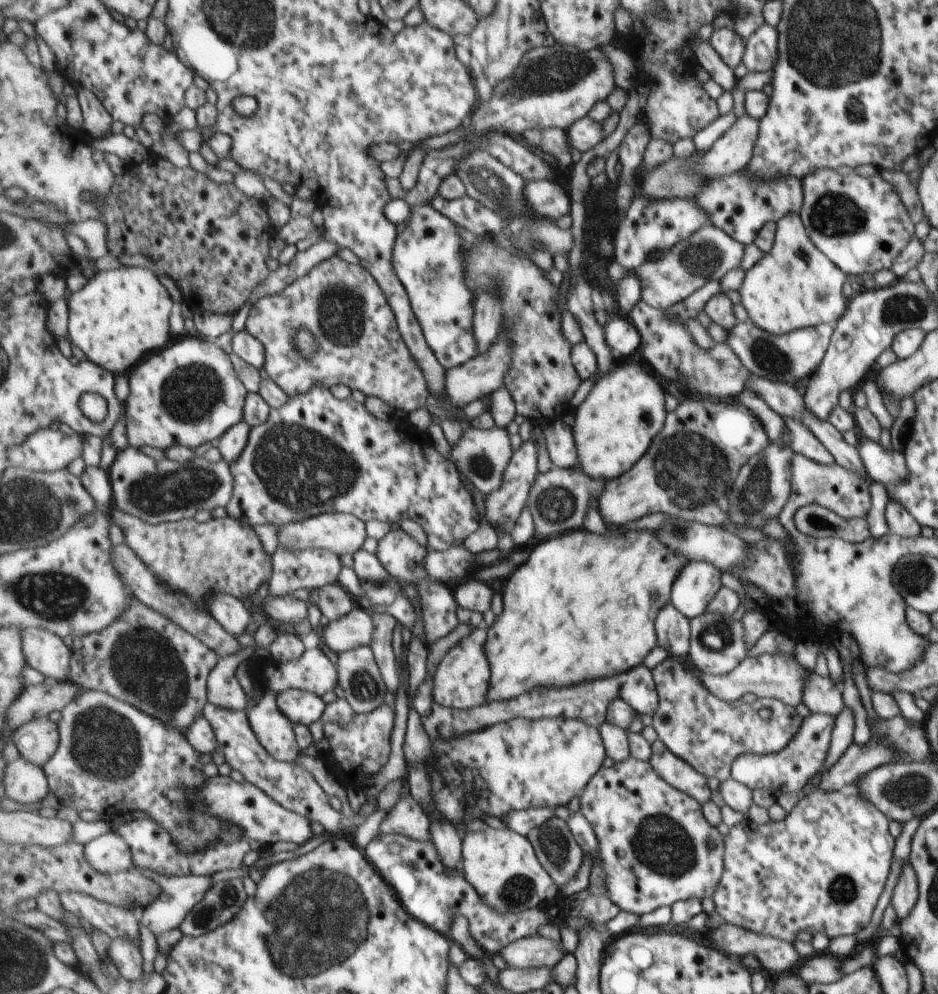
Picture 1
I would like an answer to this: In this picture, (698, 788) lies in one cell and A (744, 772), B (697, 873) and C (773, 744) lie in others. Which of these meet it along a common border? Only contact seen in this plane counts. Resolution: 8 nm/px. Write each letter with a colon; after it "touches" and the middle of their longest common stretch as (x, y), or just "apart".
A: apart
B: touches (671, 784)
C: touches (680, 758)

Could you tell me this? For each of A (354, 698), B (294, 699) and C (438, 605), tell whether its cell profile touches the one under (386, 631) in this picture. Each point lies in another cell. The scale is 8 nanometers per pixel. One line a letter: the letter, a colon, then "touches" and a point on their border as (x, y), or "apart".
A: touches (379, 667)
B: apart
C: apart

